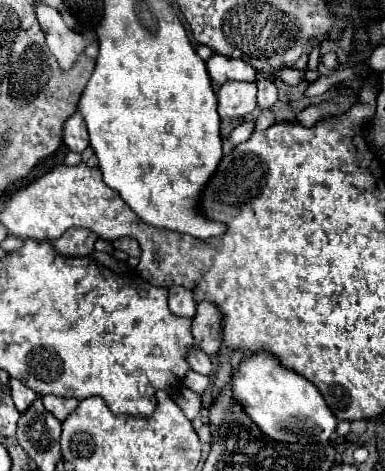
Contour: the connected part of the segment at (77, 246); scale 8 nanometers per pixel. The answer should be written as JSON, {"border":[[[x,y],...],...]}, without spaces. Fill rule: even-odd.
{"border":[[[69,228],[61,238],[53,240],[53,246],[59,254],[65,256],[85,256],[93,252],[93,244],[97,242],[97,234],[85,228]]]}

